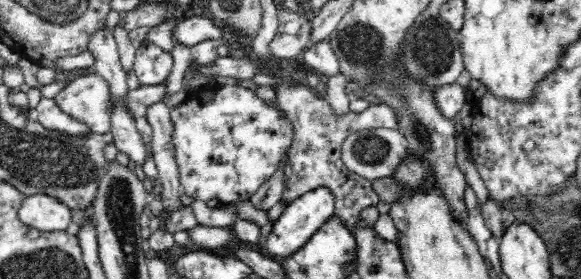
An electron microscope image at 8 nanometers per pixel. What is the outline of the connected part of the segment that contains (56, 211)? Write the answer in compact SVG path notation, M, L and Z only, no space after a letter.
M36 191L20 200L17 216L30 227L42 230L71 229L70 207L49 193Z

